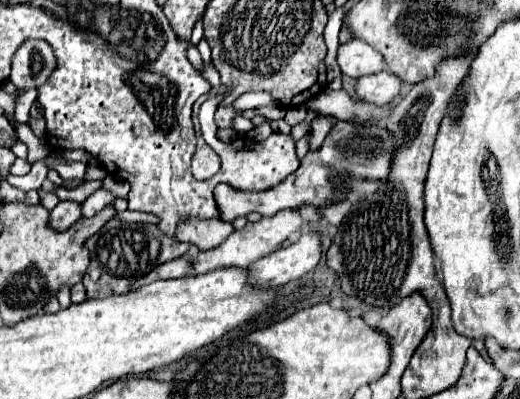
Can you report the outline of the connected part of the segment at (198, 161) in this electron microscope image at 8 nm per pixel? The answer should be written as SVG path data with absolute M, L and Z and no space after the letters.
M193 106L192 121L195 125L194 131L197 138L197 147L191 159L193 167L193 177L195 179L209 179L221 169L221 159L219 155L203 141L201 131L199 131L198 106Z

